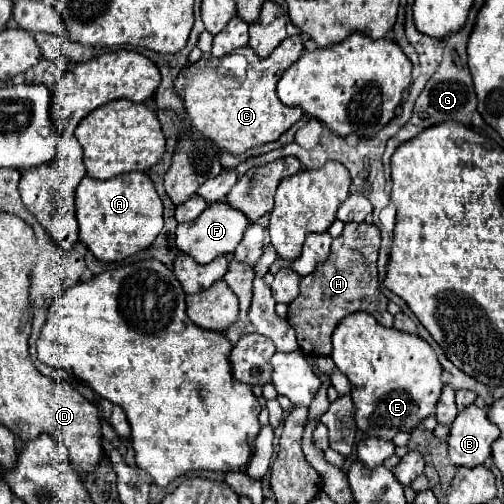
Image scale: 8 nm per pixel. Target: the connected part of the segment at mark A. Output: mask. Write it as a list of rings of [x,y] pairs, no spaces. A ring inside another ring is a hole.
[[[121,173],[111,179],[83,177],[75,191],[79,239],[101,261],[121,261],[149,247],[163,229],[163,203],[147,173]]]

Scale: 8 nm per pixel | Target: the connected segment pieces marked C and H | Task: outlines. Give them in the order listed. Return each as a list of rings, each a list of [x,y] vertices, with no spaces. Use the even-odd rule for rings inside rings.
[[[293,35],[275,47],[265,59],[261,59],[251,47],[241,47],[221,59],[199,59],[197,63],[183,67],[175,79],[175,89],[183,99],[193,129],[197,129],[203,139],[231,155],[241,155],[251,147],[277,141],[281,133],[303,115],[299,107],[283,105],[275,91],[281,73],[291,67],[301,53],[303,41],[299,35]]]
[[[345,223],[345,229],[339,237],[333,239],[331,243],[331,253],[329,259],[319,263],[319,267],[307,275],[301,277],[301,293],[299,297],[289,305],[287,321],[297,333],[297,343],[303,349],[305,355],[311,357],[321,357],[321,355],[331,355],[331,333],[339,325],[341,319],[345,319],[351,313],[365,311],[373,315],[383,327],[393,327],[393,315],[387,311],[387,297],[381,293],[379,287],[379,277],[377,277],[377,249],[379,249],[379,229],[371,223]]]

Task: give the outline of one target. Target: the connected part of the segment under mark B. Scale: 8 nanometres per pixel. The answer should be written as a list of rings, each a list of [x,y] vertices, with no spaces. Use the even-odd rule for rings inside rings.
[[[467,405],[451,423],[449,459],[457,467],[483,465],[491,455],[491,443],[499,437],[499,429],[487,419],[477,405]]]

